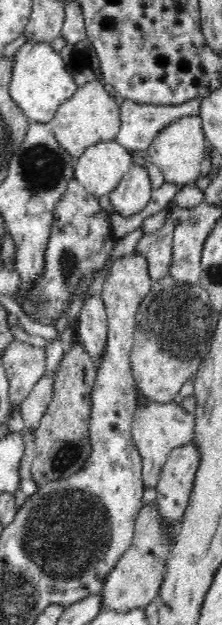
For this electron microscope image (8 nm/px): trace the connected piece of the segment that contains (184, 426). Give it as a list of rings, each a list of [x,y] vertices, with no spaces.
[[[149,402],[141,406],[132,424],[132,439],[136,444],[140,457],[142,458],[142,481],[144,488],[154,489],[160,479],[164,463],[168,456],[176,449],[188,445],[194,438],[194,414],[188,414],[180,403],[154,403]]]

